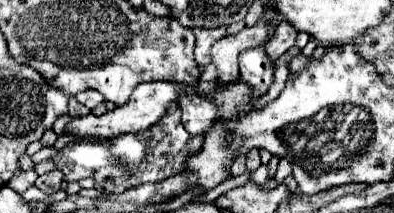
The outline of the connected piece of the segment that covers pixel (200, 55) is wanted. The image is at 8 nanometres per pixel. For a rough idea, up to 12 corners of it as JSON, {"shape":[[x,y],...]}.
{"shape":[[226,27],[196,29],[194,57],[206,67],[206,49],[222,37]]}

